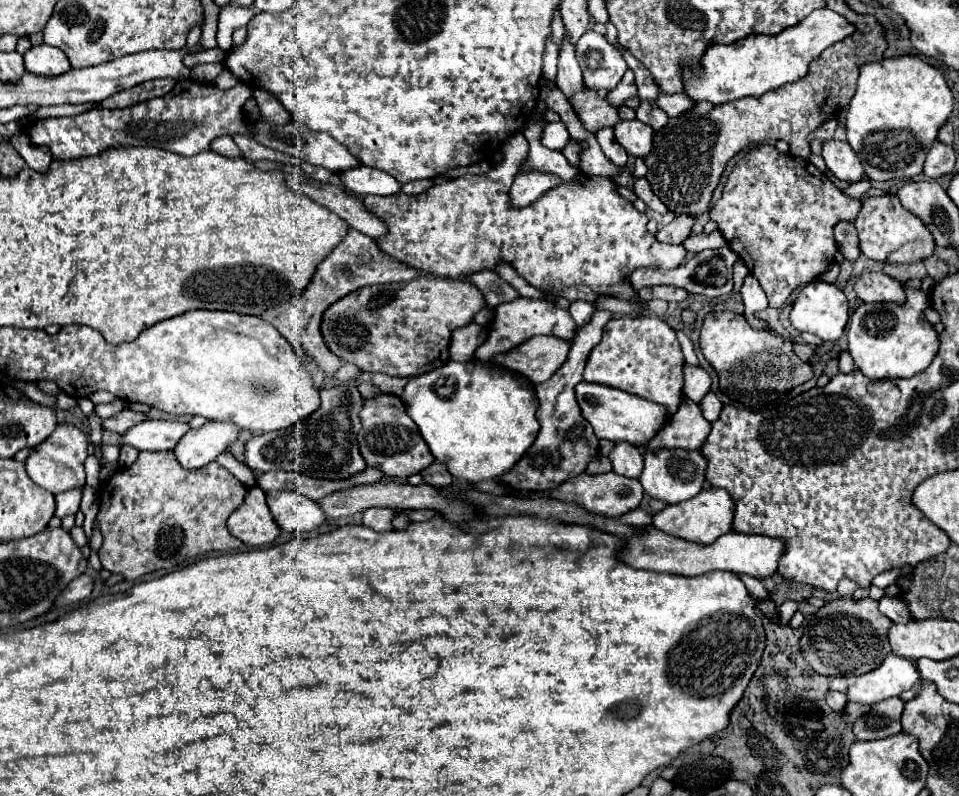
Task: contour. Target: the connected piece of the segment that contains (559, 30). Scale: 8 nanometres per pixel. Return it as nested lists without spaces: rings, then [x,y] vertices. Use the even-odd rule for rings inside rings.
[[[555,10],[552,18],[552,37],[558,48],[561,48],[566,29],[563,25],[560,12]]]

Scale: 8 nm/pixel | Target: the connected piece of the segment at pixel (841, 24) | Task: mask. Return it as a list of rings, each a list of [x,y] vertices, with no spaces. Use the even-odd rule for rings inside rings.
[[[820,8],[806,16],[800,24],[784,28],[776,36],[752,34],[730,46],[712,44],[702,56],[700,70],[684,70],[684,92],[698,102],[724,104],[744,96],[762,96],[788,82],[796,82],[808,74],[808,64],[818,58],[828,46],[844,40],[856,30],[844,16],[830,8]]]

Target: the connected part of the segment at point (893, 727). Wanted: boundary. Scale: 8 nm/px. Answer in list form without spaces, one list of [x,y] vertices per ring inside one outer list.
[[[898,696],[870,706],[870,712],[854,722],[856,740],[876,740],[898,734],[900,732],[898,720],[902,716],[902,708],[904,700]]]

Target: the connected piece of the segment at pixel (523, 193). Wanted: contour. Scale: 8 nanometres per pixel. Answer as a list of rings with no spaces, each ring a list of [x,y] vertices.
[[[528,172],[514,178],[514,184],[510,188],[510,204],[512,208],[524,208],[532,204],[536,198],[540,198],[548,188],[558,186],[562,180],[558,176],[546,174],[546,172]]]

